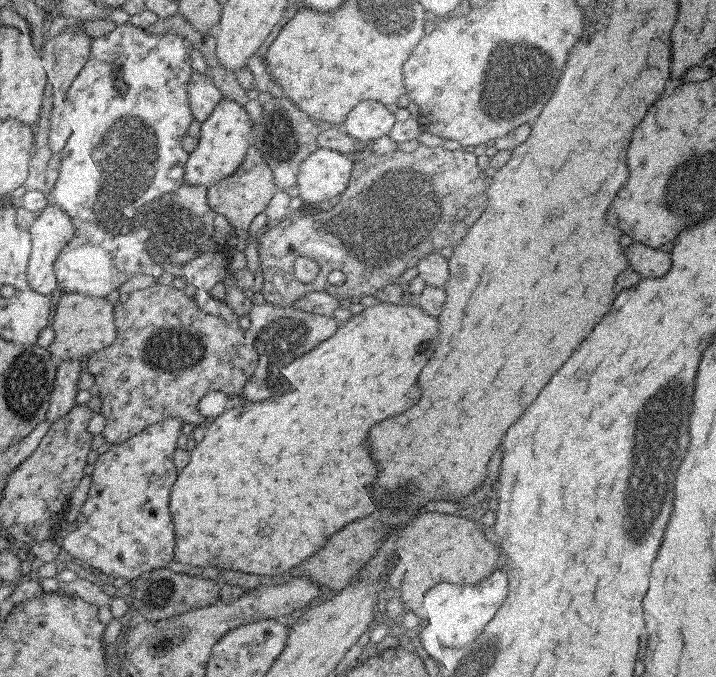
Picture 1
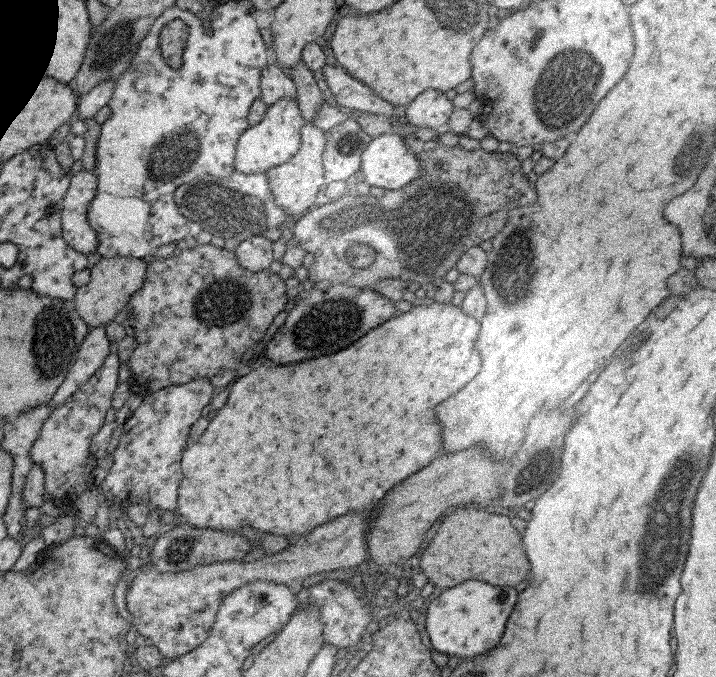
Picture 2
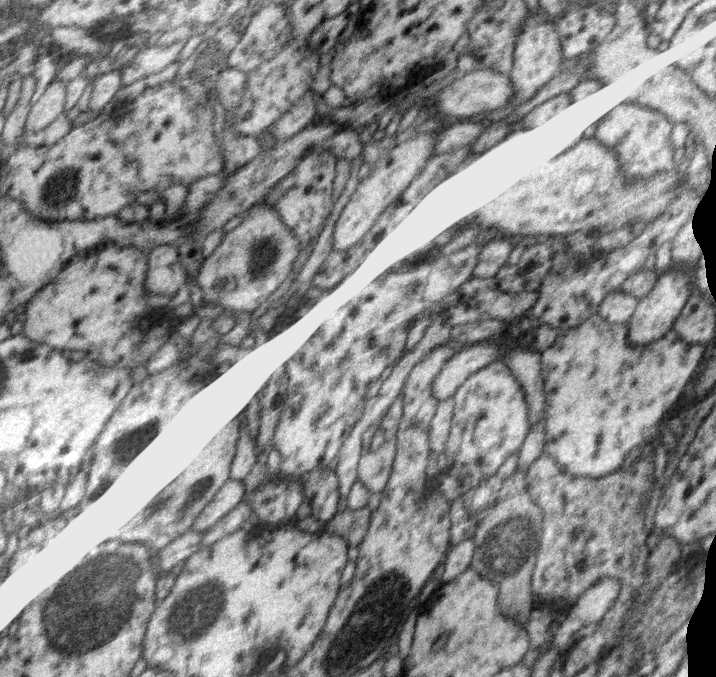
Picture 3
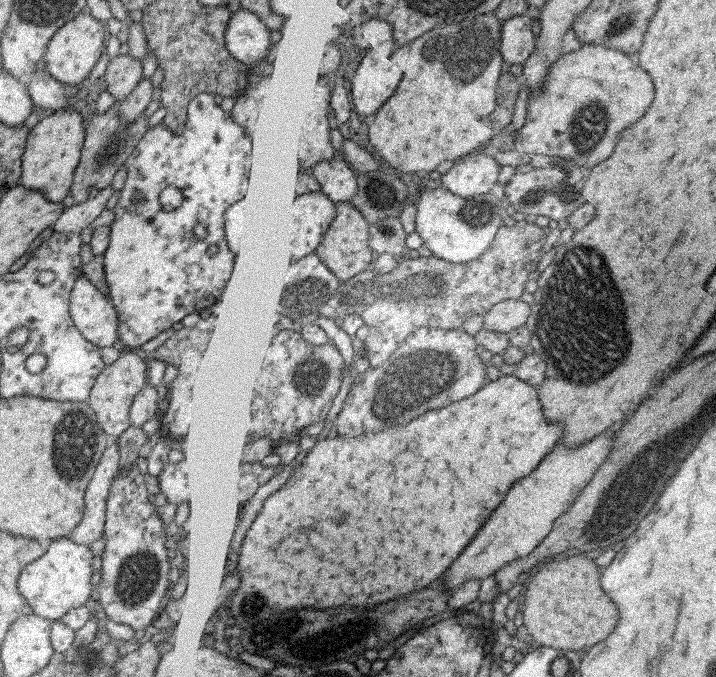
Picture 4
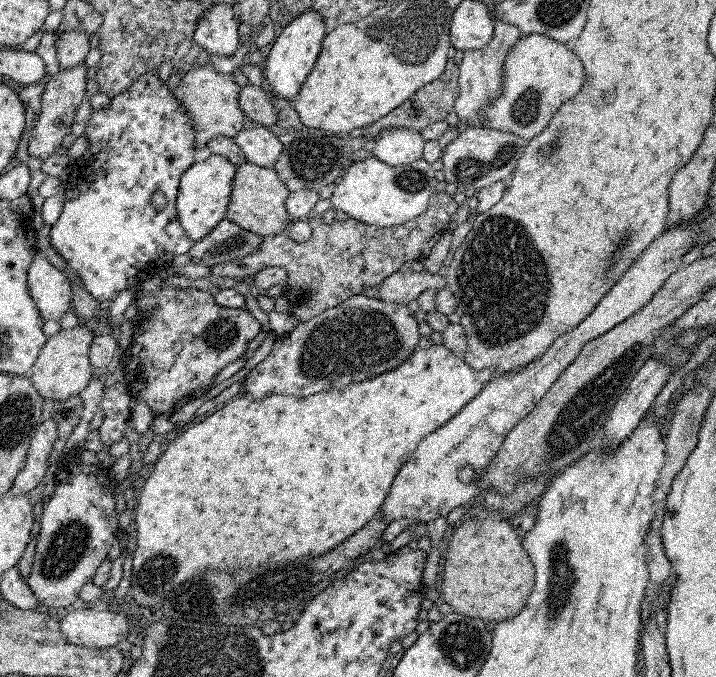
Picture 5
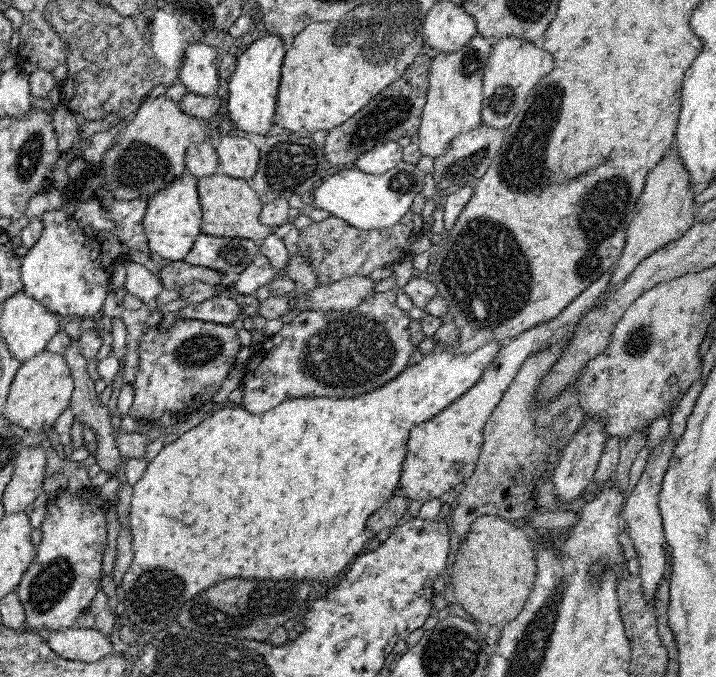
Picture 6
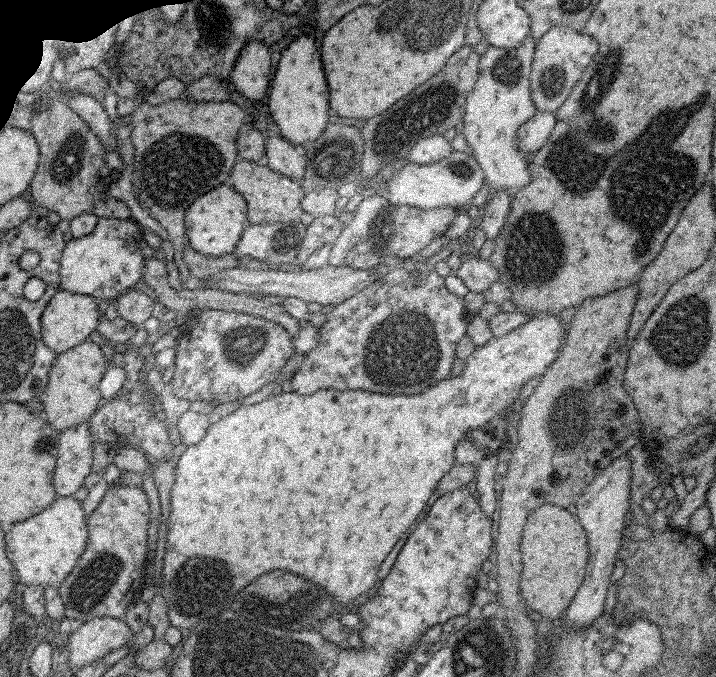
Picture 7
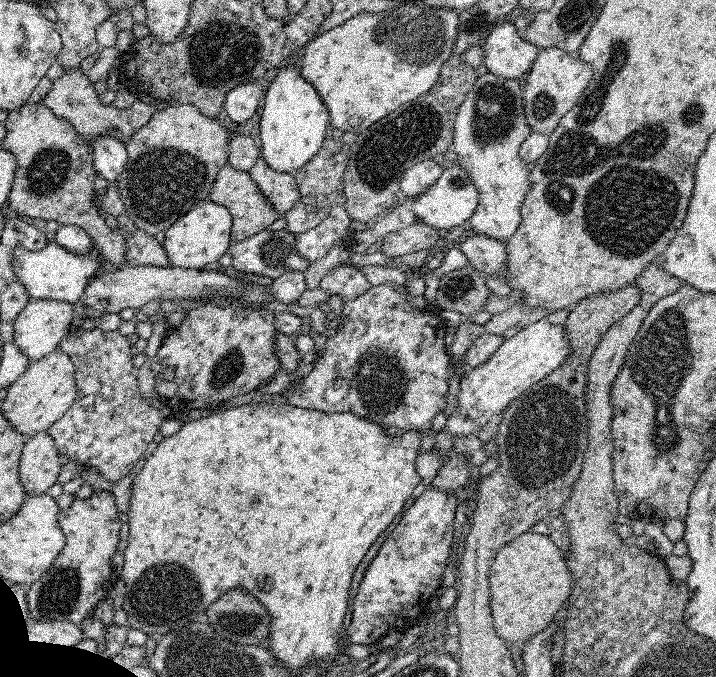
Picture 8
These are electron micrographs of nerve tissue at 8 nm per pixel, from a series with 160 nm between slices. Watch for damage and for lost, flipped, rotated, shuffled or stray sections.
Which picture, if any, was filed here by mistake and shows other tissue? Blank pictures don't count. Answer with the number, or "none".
3

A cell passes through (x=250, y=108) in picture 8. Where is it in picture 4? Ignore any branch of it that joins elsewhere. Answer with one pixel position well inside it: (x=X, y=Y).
(x=247, y=41)

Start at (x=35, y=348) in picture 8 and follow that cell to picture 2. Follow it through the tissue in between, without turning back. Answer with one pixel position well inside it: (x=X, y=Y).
(x=75, y=229)

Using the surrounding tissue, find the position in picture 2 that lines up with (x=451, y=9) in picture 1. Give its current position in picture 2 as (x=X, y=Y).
(x=512, y=5)

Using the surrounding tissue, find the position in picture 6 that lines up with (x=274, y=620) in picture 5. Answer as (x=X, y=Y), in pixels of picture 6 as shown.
(x=270, y=626)

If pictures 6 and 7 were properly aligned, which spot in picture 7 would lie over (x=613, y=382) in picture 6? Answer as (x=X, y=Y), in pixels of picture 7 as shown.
(x=656, y=369)

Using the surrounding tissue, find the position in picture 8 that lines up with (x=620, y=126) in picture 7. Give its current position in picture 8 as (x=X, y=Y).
(x=604, y=150)

